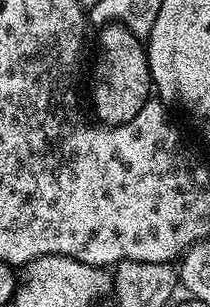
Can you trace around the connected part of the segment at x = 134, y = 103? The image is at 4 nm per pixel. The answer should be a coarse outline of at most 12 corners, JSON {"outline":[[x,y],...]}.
{"outline":[[111,23],[98,37],[99,122],[152,97],[146,46]]}

